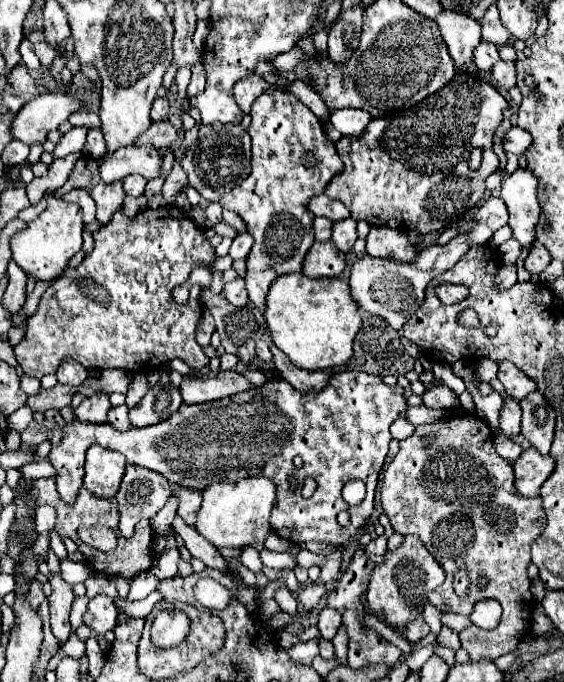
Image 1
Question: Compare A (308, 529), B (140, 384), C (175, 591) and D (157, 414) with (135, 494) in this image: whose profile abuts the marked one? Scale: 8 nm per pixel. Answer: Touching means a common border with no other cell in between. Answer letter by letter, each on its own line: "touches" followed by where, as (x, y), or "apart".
A: touches (151, 470)
B: apart
C: apart
D: apart

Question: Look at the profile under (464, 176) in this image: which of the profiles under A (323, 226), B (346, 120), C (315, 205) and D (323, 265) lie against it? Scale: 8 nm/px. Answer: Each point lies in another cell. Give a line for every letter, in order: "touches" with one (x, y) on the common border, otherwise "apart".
A: apart
B: touches (361, 133)
C: touches (340, 201)
D: apart

